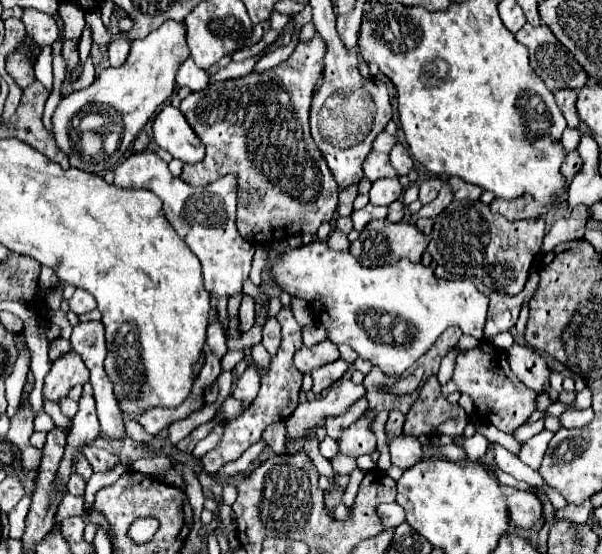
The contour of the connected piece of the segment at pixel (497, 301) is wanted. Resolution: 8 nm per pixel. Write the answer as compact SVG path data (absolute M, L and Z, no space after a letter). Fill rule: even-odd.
M534 265L534 270L529 276L529 281L527 281L527 287L515 297L493 293L493 291L481 287L481 291L491 299L489 317L487 317L487 323L485 323L485 337L493 337L497 333L511 331L515 327L519 311L521 311L521 305L533 297L533 291L535 291L538 283L538 268Z

